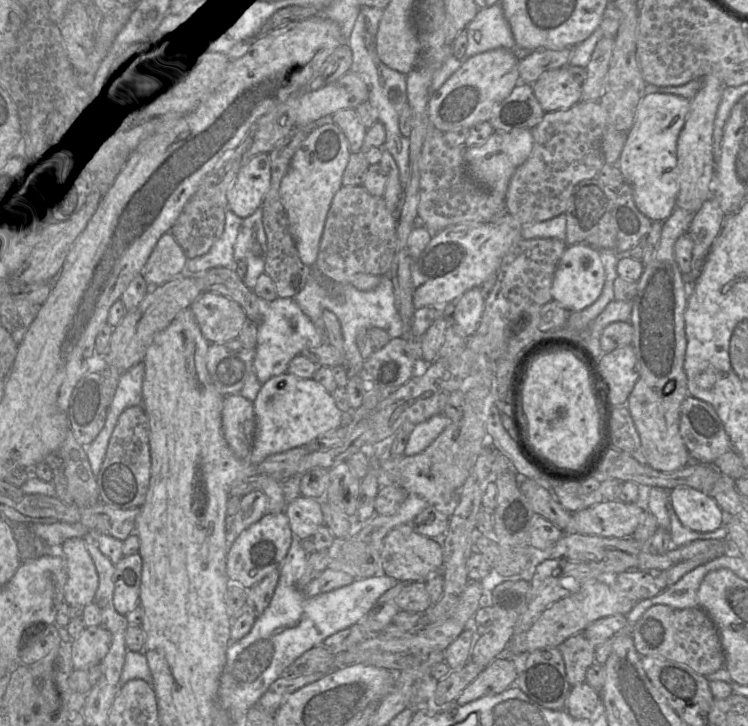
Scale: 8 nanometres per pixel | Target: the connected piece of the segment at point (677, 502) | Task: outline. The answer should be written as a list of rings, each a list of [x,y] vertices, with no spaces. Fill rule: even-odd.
[[[677,486],[668,492],[669,502],[684,527],[695,532],[712,532],[725,525],[726,514],[708,494]]]

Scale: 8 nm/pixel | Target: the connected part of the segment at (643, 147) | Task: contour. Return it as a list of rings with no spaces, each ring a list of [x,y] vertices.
[[[646,93],[628,131],[618,168],[633,190],[638,210],[652,222],[665,221],[676,207],[678,194],[677,141],[690,110],[690,100],[666,93]]]

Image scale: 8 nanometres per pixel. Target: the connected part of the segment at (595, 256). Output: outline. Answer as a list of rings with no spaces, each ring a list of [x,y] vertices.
[[[577,243],[568,245],[561,256],[553,277],[553,300],[571,311],[580,311],[592,305],[600,296],[605,283],[605,268],[600,251],[592,245]]]

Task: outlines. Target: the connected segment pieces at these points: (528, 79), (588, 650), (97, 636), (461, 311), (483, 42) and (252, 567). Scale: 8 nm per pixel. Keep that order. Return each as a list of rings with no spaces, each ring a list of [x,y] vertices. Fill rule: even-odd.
[[[573,48],[561,50],[540,49],[531,52],[518,63],[521,83],[533,84],[544,72],[566,67]]]
[[[581,632],[566,639],[558,648],[563,656],[569,684],[576,686],[585,682],[587,670],[595,662],[595,647]]]
[[[103,626],[85,627],[71,643],[74,669],[100,664],[109,651],[111,640],[111,633]]]
[[[480,287],[472,288],[460,296],[452,315],[452,322],[464,336],[470,337],[476,332],[485,300]]]
[[[501,2],[479,9],[466,31],[468,42],[465,59],[493,49],[510,50],[518,46],[504,17]]]
[[[285,512],[266,513],[258,522],[245,529],[232,543],[227,553],[226,572],[231,583],[250,589],[272,571],[279,569],[292,543],[292,531]]]

